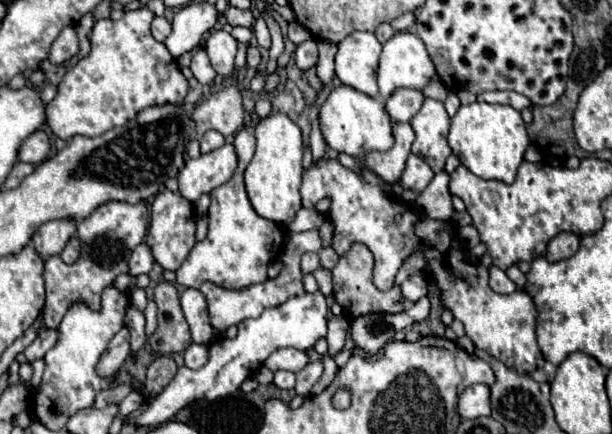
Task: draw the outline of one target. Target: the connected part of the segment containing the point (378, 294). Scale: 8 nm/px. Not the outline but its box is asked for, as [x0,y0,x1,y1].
[333,244,403,316]

